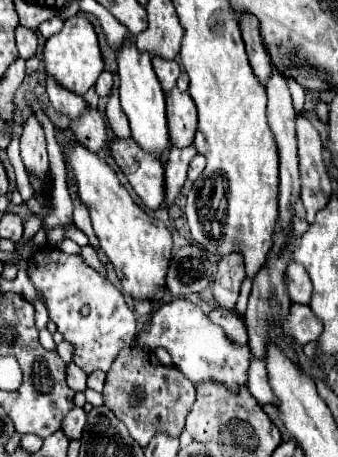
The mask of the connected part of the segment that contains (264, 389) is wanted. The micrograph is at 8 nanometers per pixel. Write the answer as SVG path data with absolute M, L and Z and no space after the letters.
M253 359L249 367L249 391L259 403L269 403L275 409L279 409L279 399L275 397L269 379L267 379L267 367L265 361Z

